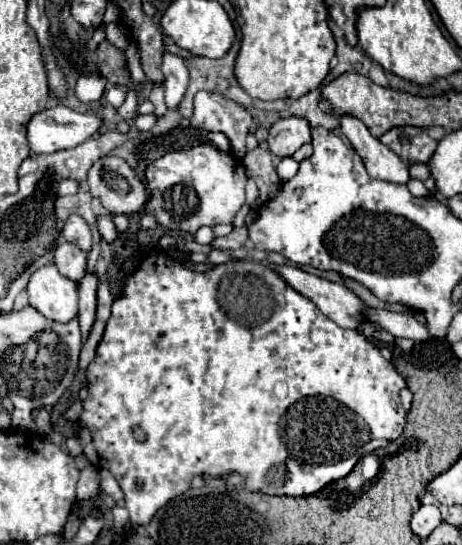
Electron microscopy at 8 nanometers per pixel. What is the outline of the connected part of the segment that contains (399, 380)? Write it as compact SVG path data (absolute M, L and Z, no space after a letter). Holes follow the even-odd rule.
M163 251L151 253L141 267L125 281L123 295L113 303L111 317L107 321L103 339L97 347L95 359L87 367L89 397L83 401L81 431L79 439L85 449L85 457L95 465L109 469L119 481L125 493L125 507L129 511L131 523L145 525L151 521L157 509L167 501L181 495L185 485L191 483L195 475L221 477L223 473L239 473L243 477L243 489L251 493L265 495L287 495L287 497L307 497L321 491L325 485L347 477L359 463L363 453L373 453L395 441L405 429L405 411L401 407L399 393L407 387L399 371L381 355L381 351L365 339L359 331L341 329L337 323L327 319L313 301L295 291L287 281L269 265L255 261L229 261L217 265L205 273L195 273L183 265L167 259ZM279 421L287 421L287 445L279 435ZM133 427L141 427L147 433L145 443L137 443L133 437Z

